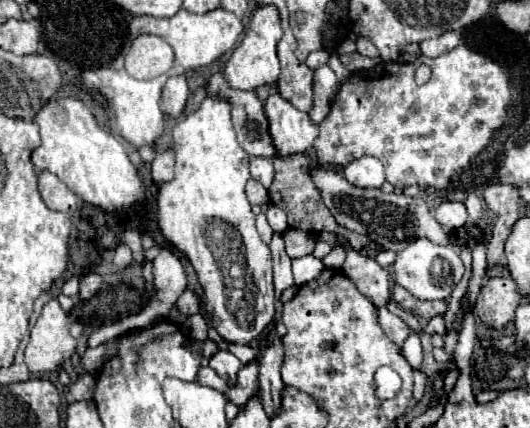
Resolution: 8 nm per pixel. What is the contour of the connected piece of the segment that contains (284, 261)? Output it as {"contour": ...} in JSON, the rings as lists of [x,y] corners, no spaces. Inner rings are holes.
{"contour":[[[280,232],[272,234],[272,242],[270,242],[270,252],[272,252],[272,262],[274,262],[274,286],[276,286],[276,298],[280,298],[280,294],[294,286],[294,278],[292,278],[292,268],[290,268],[290,258],[284,250],[284,238]]]}

